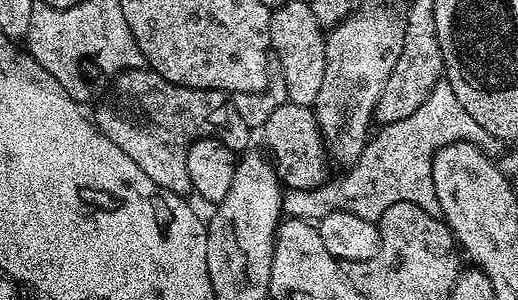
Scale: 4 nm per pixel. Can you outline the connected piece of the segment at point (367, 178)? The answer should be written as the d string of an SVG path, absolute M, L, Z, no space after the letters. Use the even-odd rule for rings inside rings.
M457 95L451 97L451 117L413 117L397 119L397 123L382 126L368 140L357 163L340 181L334 179L318 185L316 189L293 189L283 194L283 211L290 220L318 223L331 212L351 212L363 220L378 222L379 217L393 203L413 203L425 211L439 213L439 200L431 174L435 152L441 147L458 141L477 145L484 153L494 154L497 142L494 137L457 103ZM375 137L375 138L374 138Z

